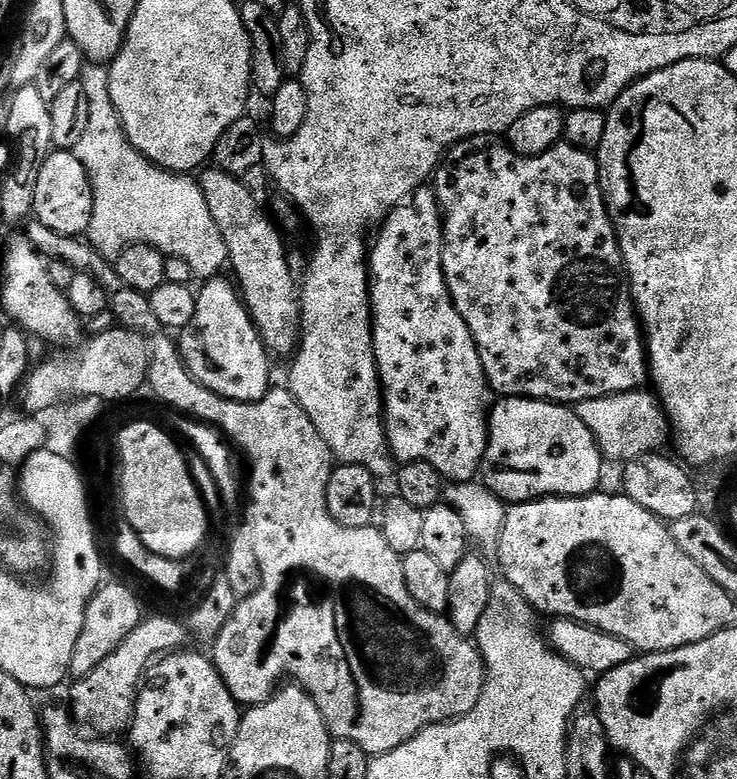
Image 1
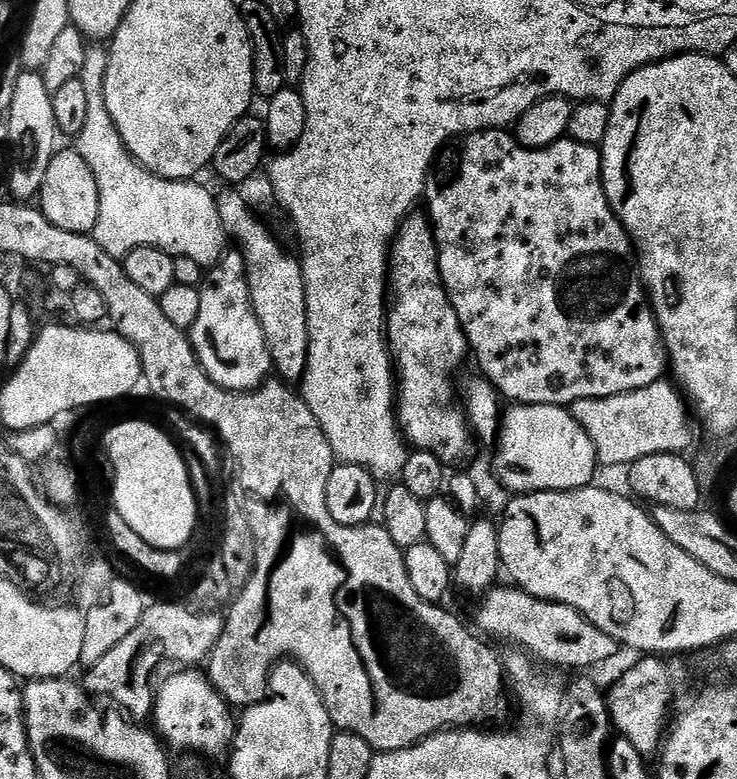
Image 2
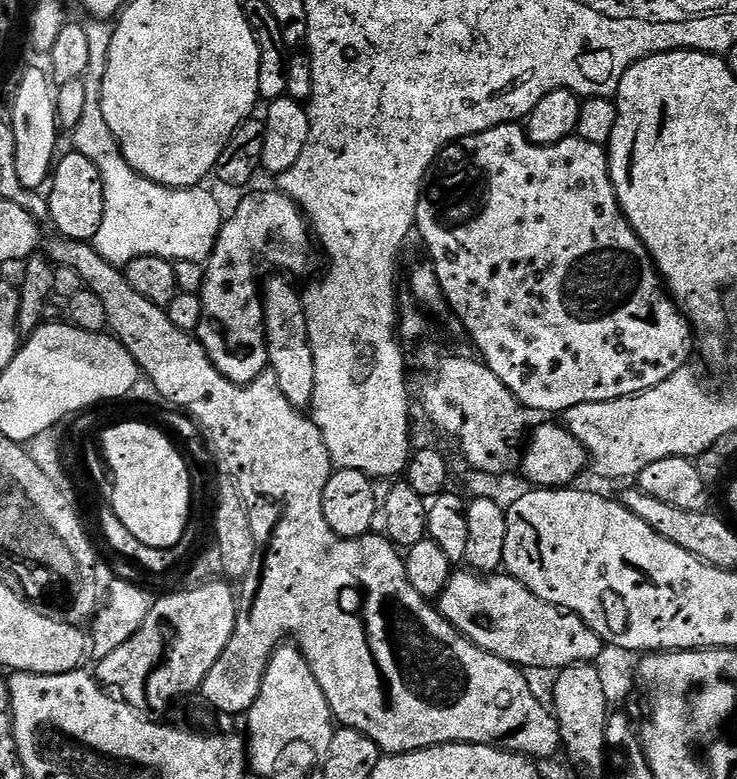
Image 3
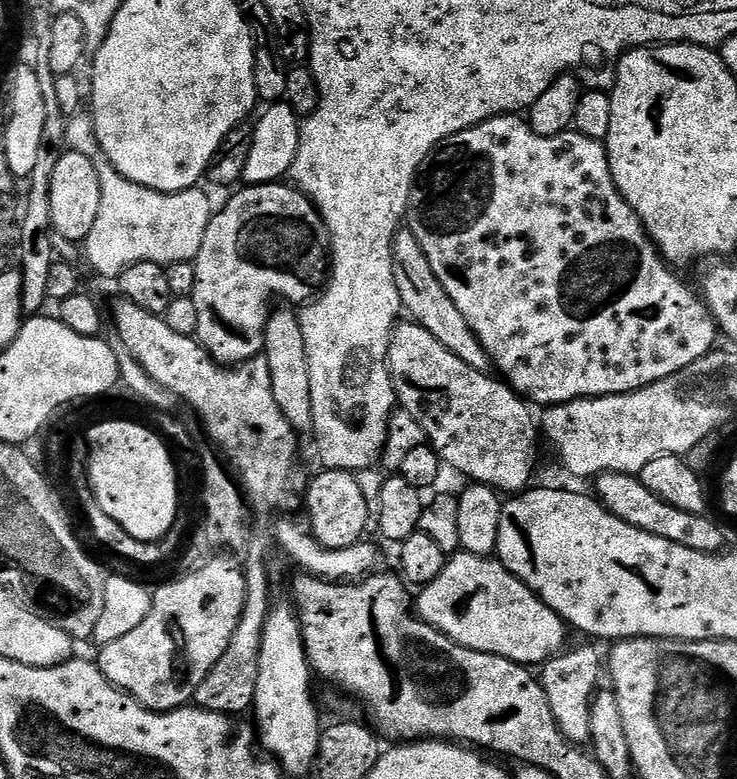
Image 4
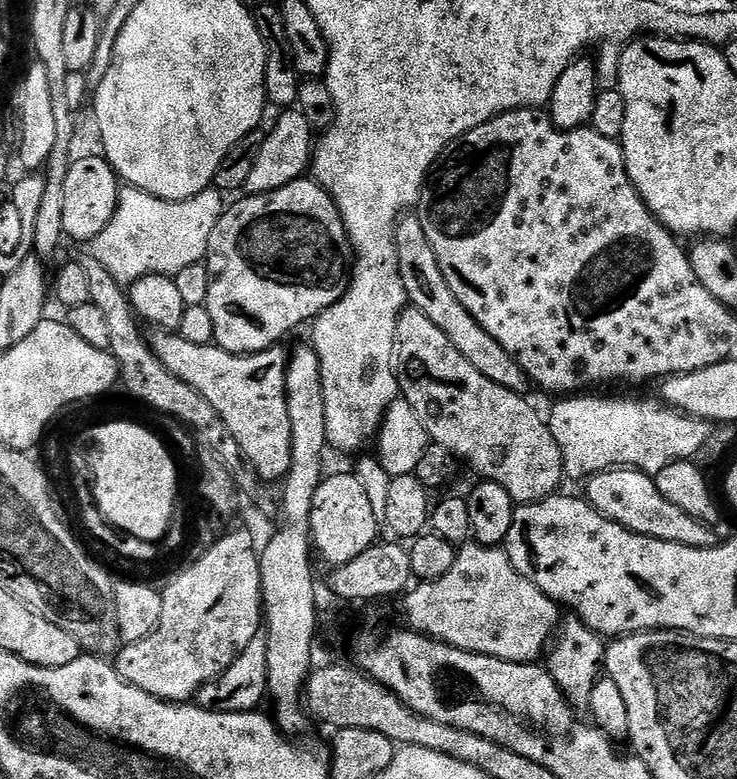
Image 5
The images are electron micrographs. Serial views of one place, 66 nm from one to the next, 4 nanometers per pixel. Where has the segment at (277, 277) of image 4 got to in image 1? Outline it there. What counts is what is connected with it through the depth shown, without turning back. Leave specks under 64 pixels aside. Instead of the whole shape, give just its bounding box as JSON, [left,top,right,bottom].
[178,278,270,402]

